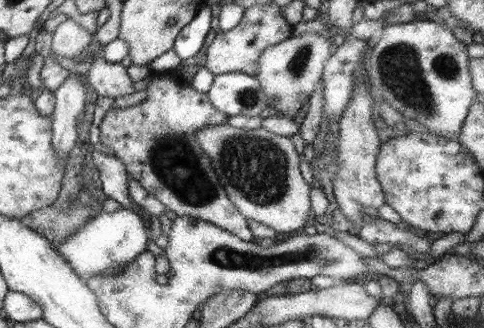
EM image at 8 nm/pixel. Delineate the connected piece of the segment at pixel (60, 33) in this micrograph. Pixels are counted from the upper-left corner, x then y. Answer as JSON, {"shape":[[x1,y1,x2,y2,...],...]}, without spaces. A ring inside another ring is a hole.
{"shape":[[69,18,57,25,51,38,51,52,72,60,77,59,83,49,85,50,94,39,93,34,82,29]]}

